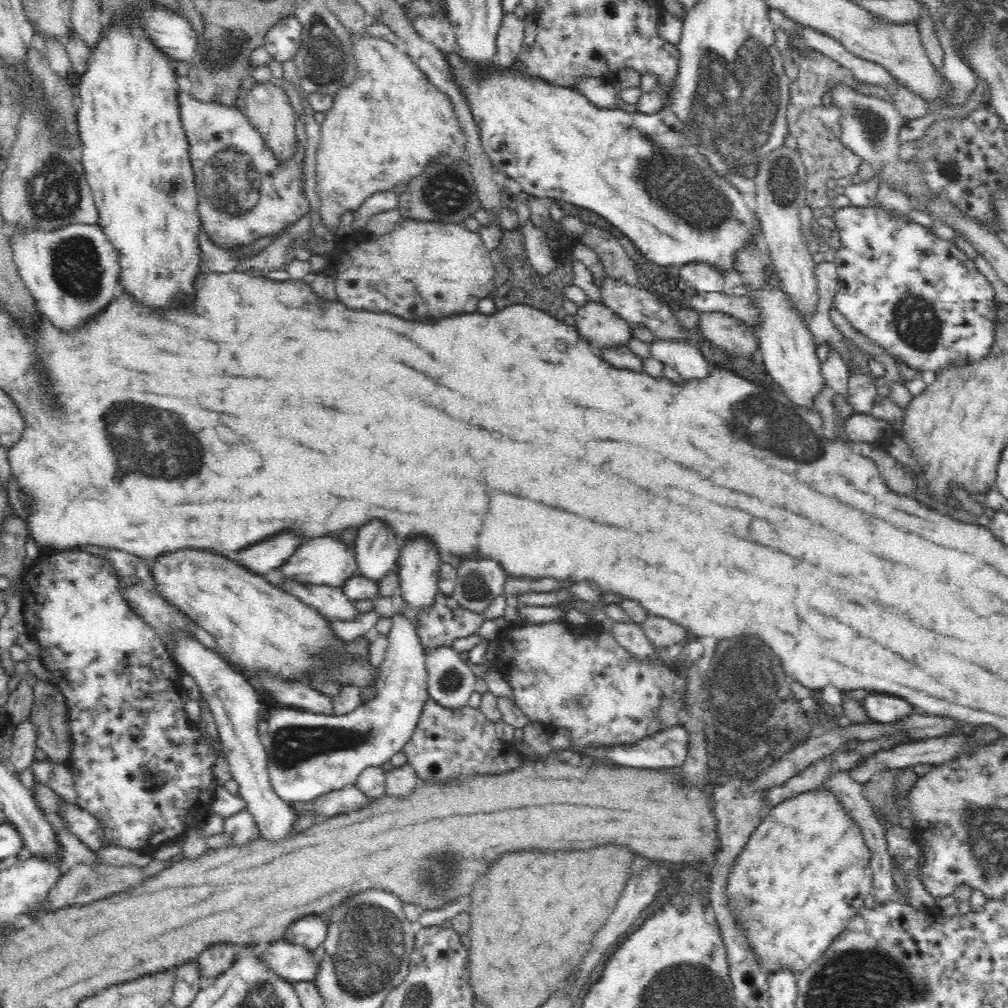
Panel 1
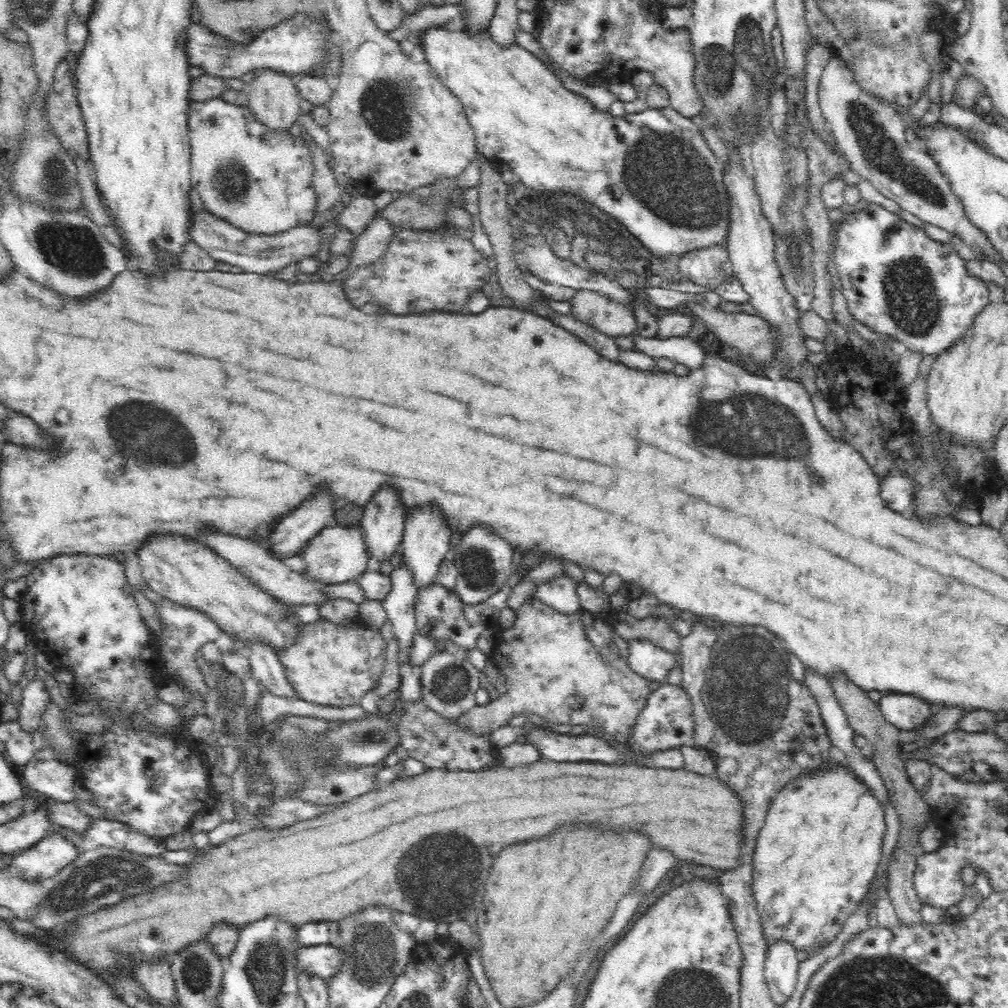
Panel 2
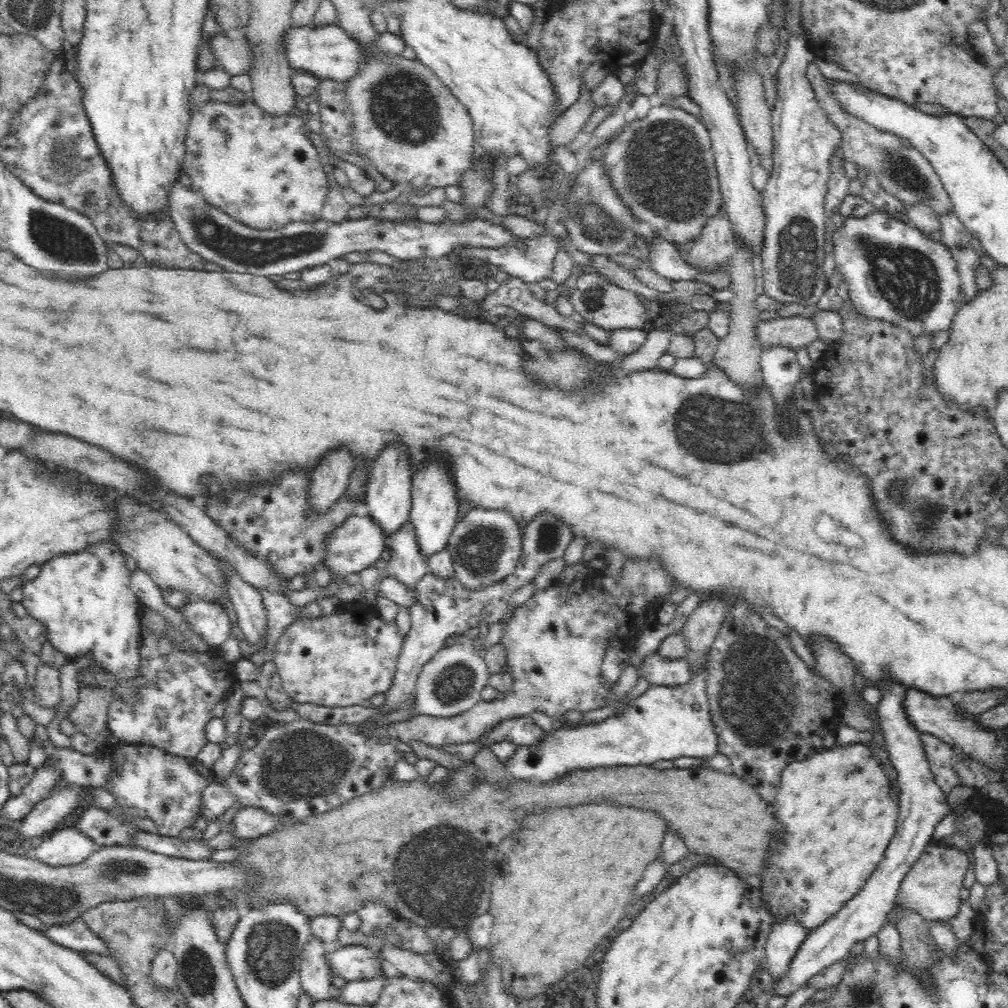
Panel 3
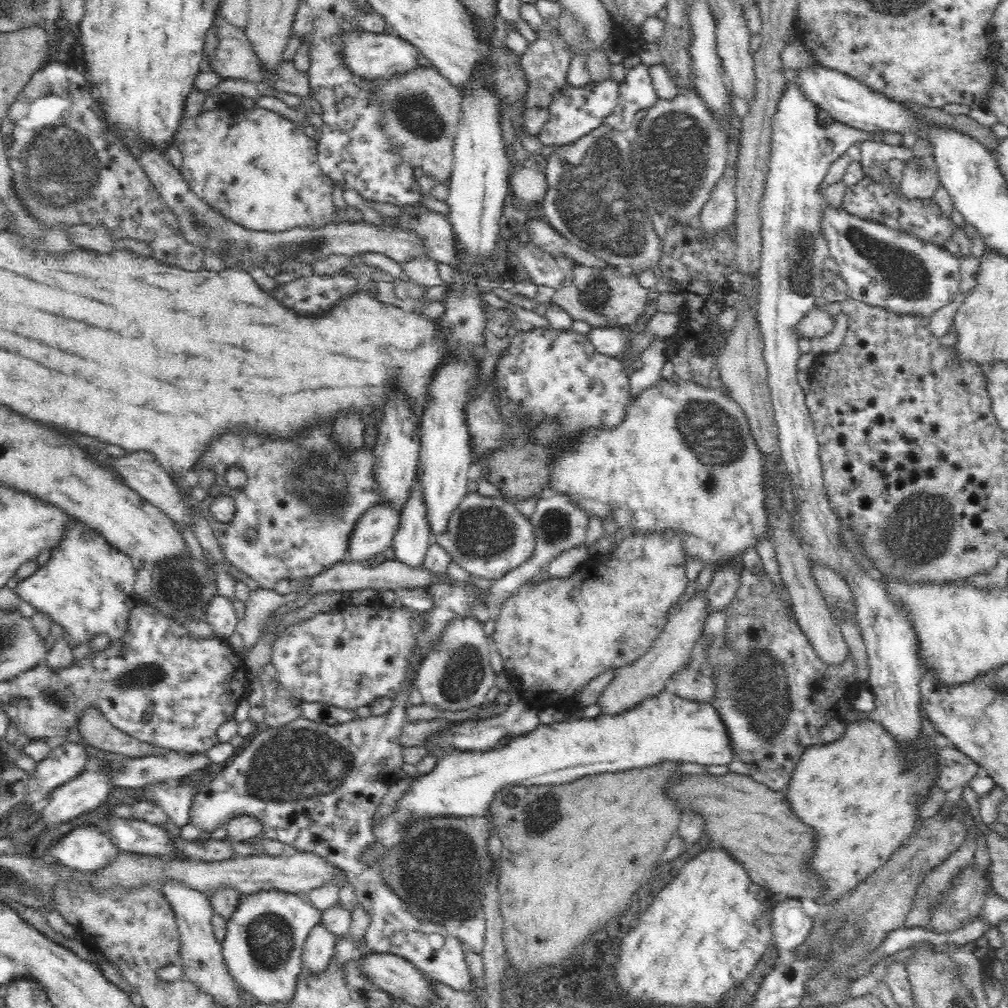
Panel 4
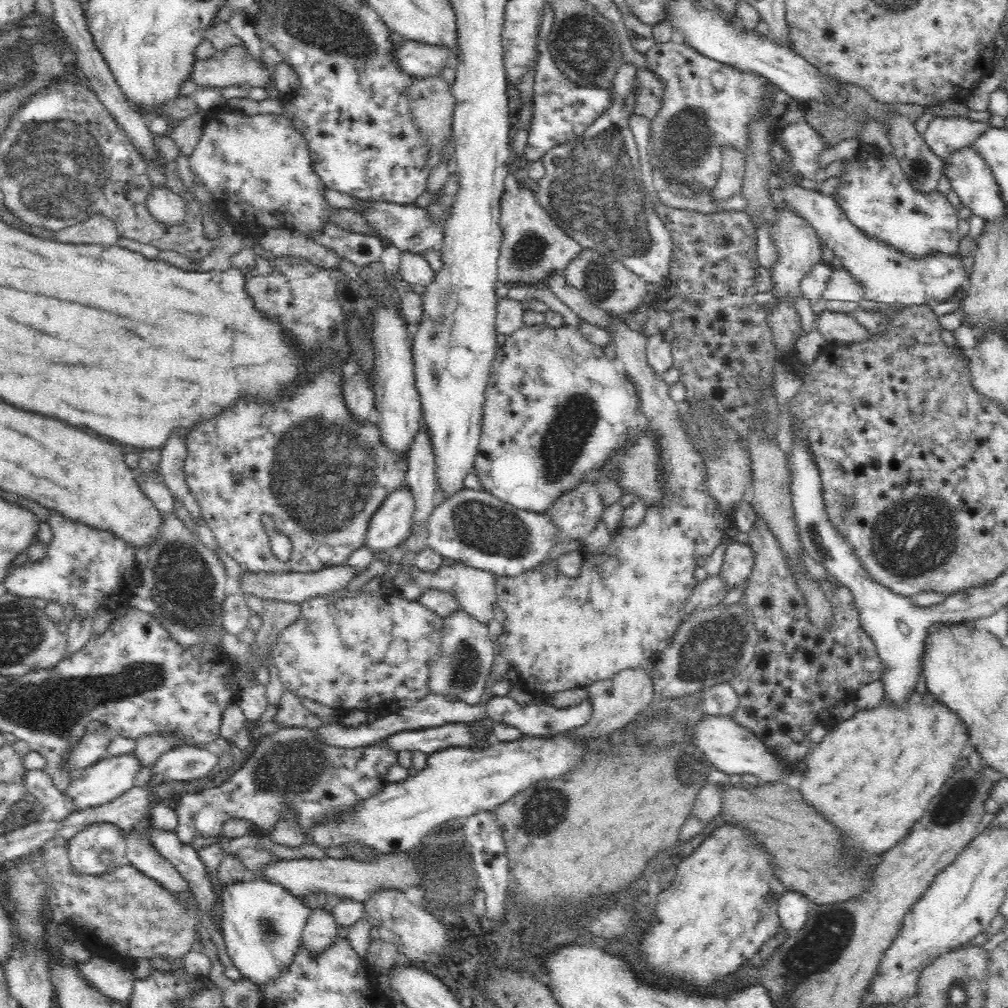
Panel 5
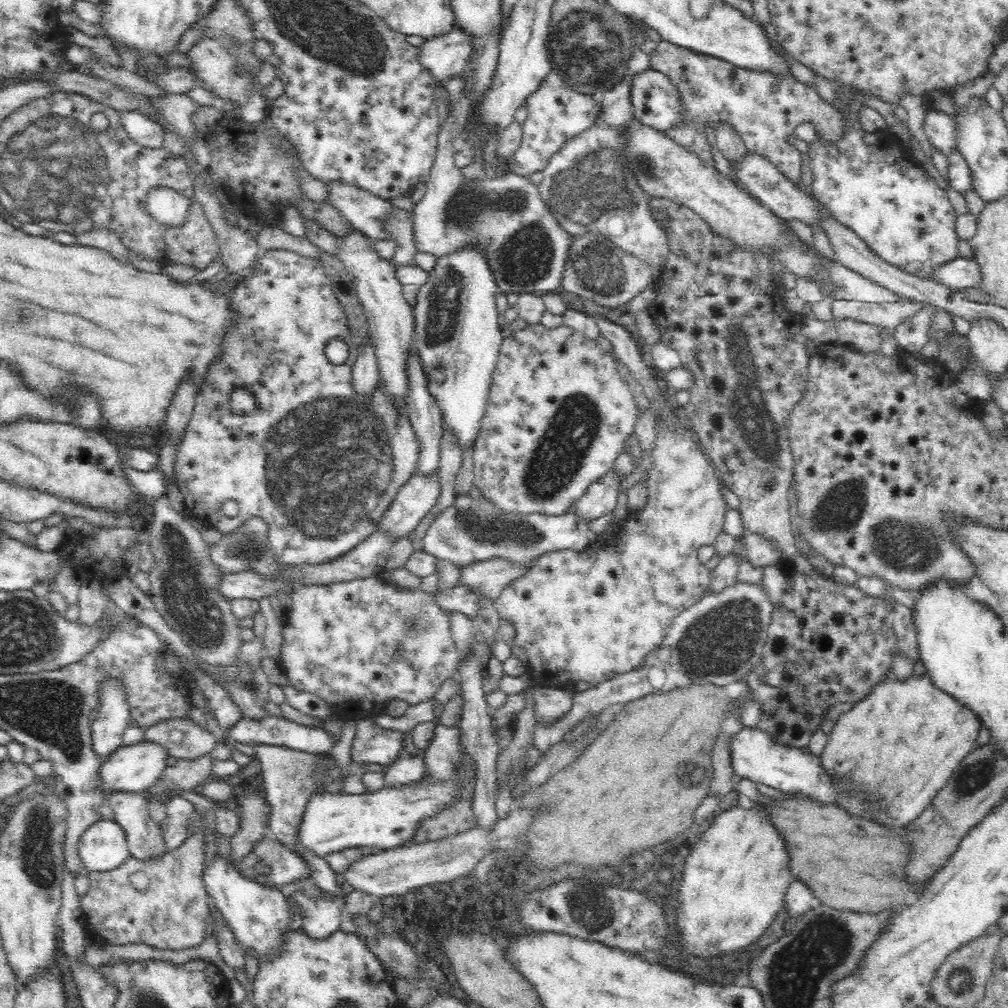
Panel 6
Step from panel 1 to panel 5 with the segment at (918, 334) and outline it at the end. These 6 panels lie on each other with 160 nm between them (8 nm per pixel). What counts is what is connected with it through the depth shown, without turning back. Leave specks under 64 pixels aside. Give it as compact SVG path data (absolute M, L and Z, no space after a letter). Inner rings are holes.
M771 169L765 182L768 202L779 213L792 213L812 226L822 245L827 245L837 255L842 264L858 279L862 280L869 300L891 303L899 302L910 306L919 306L929 301L943 301L966 286L969 272L960 256L948 256L940 253L914 261L900 256L888 245L864 237L856 226L840 212L836 201L815 189L808 189L785 178L778 169Z

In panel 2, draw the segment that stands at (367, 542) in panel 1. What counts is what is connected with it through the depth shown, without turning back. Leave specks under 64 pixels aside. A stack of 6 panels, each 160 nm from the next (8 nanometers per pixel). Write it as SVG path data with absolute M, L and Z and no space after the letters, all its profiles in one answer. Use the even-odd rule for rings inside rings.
M382 484L372 494L368 504L364 506L364 517L361 520L364 533L368 535L372 558L389 560L397 545L403 543L406 511L404 500L394 486Z

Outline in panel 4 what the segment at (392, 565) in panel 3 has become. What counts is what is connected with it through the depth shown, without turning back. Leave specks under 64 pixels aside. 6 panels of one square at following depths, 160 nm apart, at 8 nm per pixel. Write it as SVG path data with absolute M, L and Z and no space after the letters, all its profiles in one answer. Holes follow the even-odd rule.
M414 472L414 479L401 512L400 530L396 534L393 548L396 559L410 566L421 566L432 544L432 524L428 519L422 474Z

